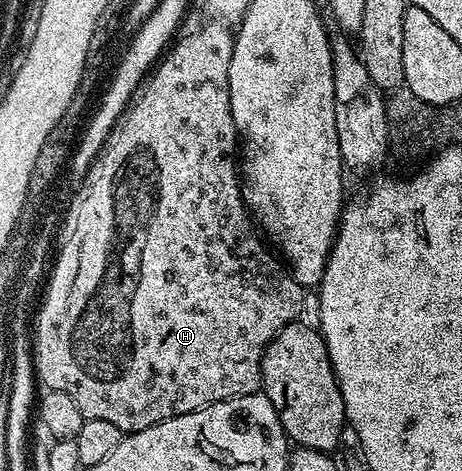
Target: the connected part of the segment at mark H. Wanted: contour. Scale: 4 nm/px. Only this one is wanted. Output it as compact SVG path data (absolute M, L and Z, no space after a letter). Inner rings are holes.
M213 24L217 25L205 25L186 37L176 38L177 46L173 45L156 62L155 68L148 74L139 92L111 127L85 177L76 186L69 208L65 211L63 224L59 229L61 250L56 250L55 260L47 277L49 290L45 293L45 302L42 303L41 310L37 309L35 313L32 360L40 384L42 381L46 390L69 395L86 421L103 419L107 423L115 423L122 435L138 433L147 427L155 427L155 423L163 423L172 417L199 411L203 407L232 397L258 392L261 389L263 351L278 331L290 321L298 320L305 309L306 286L298 283L288 268L274 256L270 246L259 236L245 203L237 158L239 134L235 127L235 119L231 115L229 94L234 34L230 30L228 33L224 24Z

